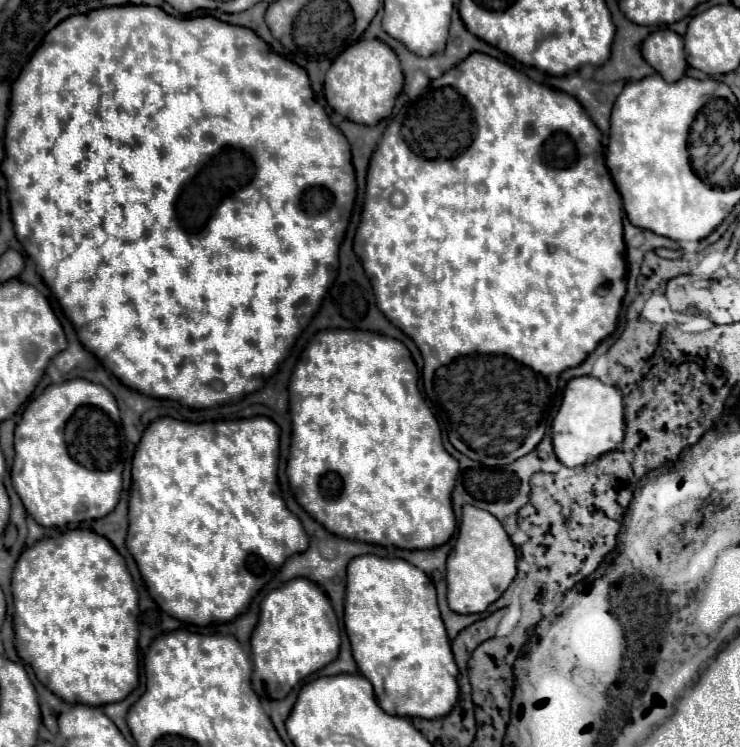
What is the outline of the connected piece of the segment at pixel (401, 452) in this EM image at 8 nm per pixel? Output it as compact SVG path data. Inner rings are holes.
M326 329L316 333L309 342L312 345L306 347L299 359L292 377L290 377L290 415L292 415L292 443L290 443L290 457L288 457L288 481L292 493L296 495L298 503L318 521L322 523L330 533L364 541L364 543L378 543L378 545L392 545L400 549L432 549L442 543L446 543L454 529L454 513L450 503L450 493L456 481L458 473L458 461L450 457L442 445L440 427L424 403L420 391L418 391L418 371L410 357L410 351L396 339L374 333L374 331L362 331L362 329Z

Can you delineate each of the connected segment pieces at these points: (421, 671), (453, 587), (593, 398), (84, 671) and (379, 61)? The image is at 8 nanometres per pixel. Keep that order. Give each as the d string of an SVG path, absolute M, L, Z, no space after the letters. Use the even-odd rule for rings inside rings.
M360 555L348 563L344 627L352 645L352 655L364 677L374 685L378 705L392 715L438 719L450 713L458 699L458 667L450 651L450 639L442 623L436 589L424 571L404 559Z
M464 505L460 533L446 563L448 605L456 613L482 613L496 601L516 577L516 549L500 521L484 509Z
M574 377L568 381L564 399L552 423L552 445L560 463L566 467L580 467L592 457L616 449L624 439L622 397L612 387L596 377Z
M72 529L60 537L46 537L36 541L32 547L26 547L16 561L12 573L12 597L14 597L14 643L20 659L32 665L38 681L48 687L54 695L68 703L84 703L90 707L100 707L106 703L122 701L138 685L138 593L134 581L128 573L124 557L112 547L112 543L88 529Z
M360 39L340 57L336 57L324 79L324 93L328 105L342 117L362 125L376 125L380 119L392 113L396 95L402 91L402 85L404 75L398 55L378 39Z

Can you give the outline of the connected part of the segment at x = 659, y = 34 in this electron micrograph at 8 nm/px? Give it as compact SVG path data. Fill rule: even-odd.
M670 29L650 33L642 43L642 57L664 77L664 81L678 81L686 71L684 41Z

